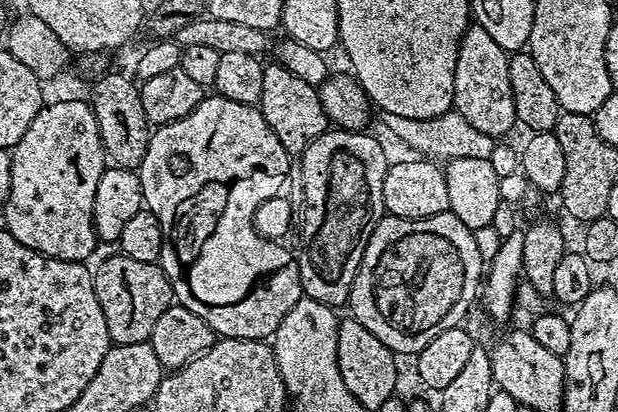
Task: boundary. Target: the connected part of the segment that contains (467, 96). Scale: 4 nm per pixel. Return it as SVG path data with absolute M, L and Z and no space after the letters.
M470 24L460 41L458 60L454 64L454 110L466 119L478 132L503 139L512 126L517 125L514 112L514 92L510 88L509 51L498 48L498 43L486 32L486 28Z

